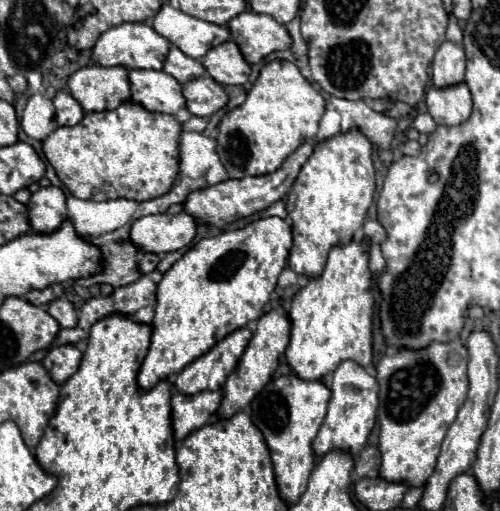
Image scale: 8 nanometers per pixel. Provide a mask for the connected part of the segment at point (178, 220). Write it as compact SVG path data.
M185 210L175 214L153 214L133 222L131 242L145 252L165 254L185 248L197 234L197 220Z

